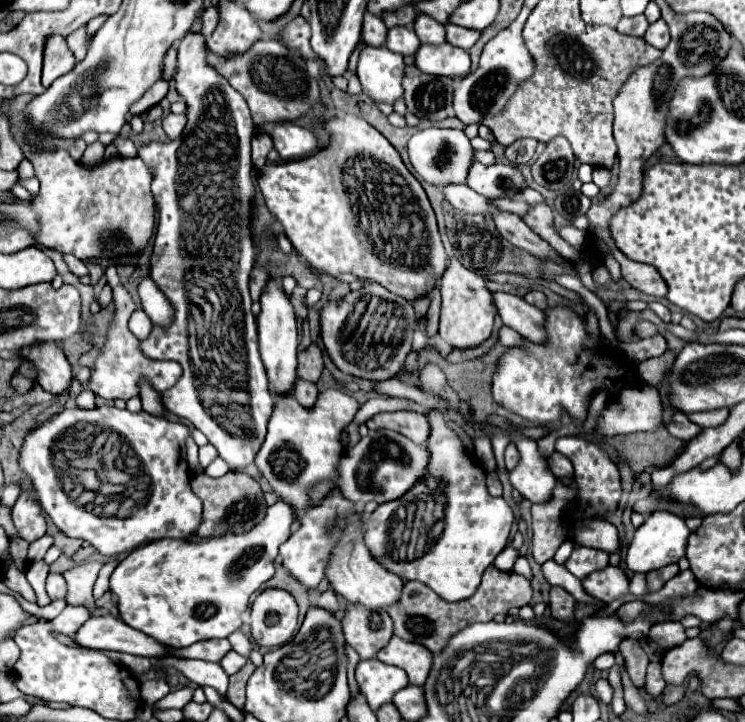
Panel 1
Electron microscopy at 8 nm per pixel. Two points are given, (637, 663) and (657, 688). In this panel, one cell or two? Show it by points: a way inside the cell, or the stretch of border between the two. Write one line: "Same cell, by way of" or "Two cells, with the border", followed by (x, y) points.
Two cells, with the border (643, 689), (643, 686), (645, 685), (647, 667), (651, 662)

